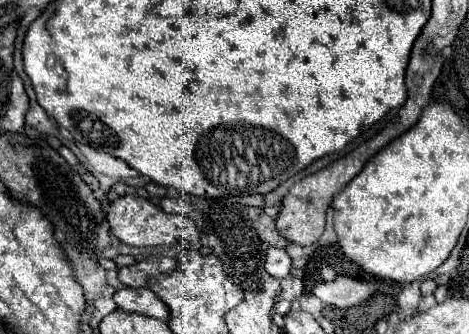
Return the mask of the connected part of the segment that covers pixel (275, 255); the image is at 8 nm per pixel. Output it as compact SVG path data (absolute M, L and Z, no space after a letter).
M268 249L266 253L266 271L272 275L272 277L278 277L278 279L284 279L290 275L290 267L292 267L292 261L288 257L288 253L284 249Z

